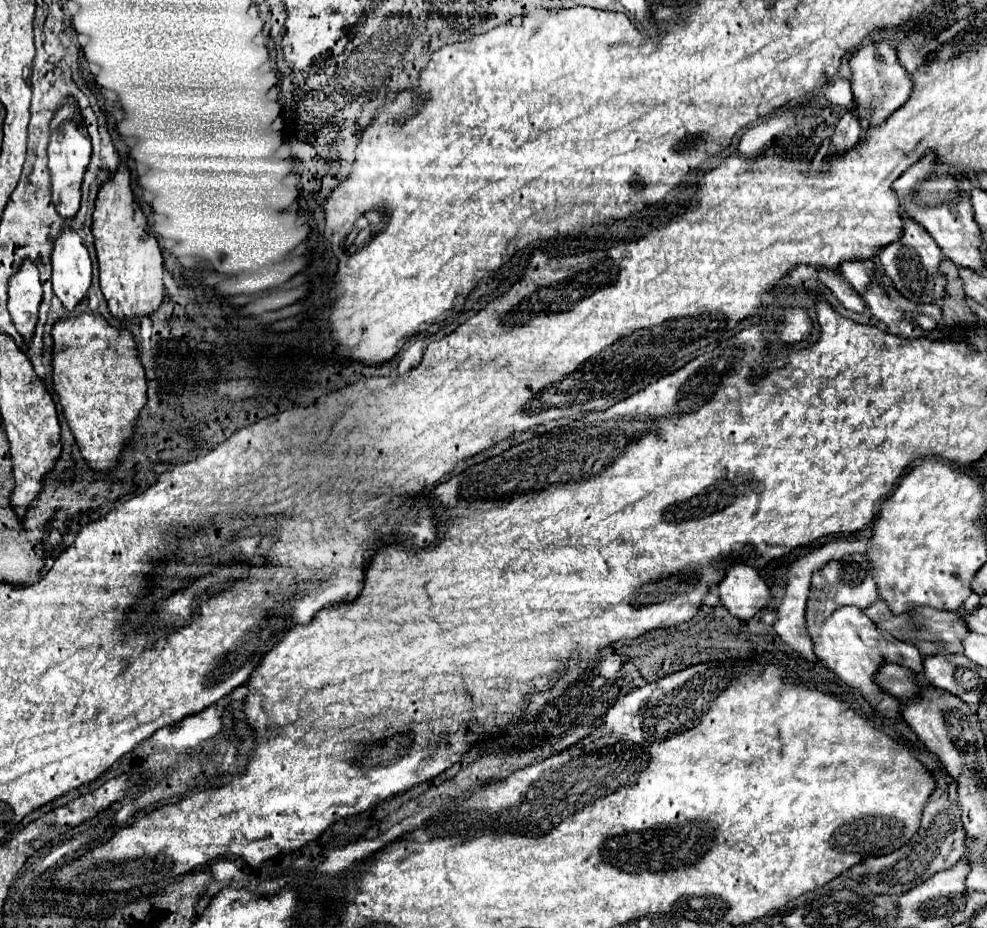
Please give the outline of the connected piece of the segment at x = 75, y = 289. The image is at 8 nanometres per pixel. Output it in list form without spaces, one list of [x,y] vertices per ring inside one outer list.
[[[65,227],[59,233],[57,241],[53,243],[51,265],[53,293],[69,311],[73,311],[73,307],[87,295],[91,285],[89,251],[75,229]]]

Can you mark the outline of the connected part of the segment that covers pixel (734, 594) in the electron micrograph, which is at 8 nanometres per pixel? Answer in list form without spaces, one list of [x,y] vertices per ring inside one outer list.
[[[727,561],[725,575],[719,581],[721,605],[737,619],[751,619],[769,601],[769,589],[751,565]]]

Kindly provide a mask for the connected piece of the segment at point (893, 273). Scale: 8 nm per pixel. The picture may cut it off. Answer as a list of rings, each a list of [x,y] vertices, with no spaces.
[[[903,215],[903,235],[893,245],[887,245],[877,253],[877,259],[881,261],[885,273],[893,279],[895,287],[915,301],[919,301],[919,295],[925,295],[925,291],[933,291],[935,297],[941,297],[945,293],[945,279],[939,273],[939,261],[941,261],[941,249],[937,249],[937,243],[917,221]]]

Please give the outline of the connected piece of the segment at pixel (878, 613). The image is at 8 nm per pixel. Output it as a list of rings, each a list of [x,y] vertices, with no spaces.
[[[877,599],[873,605],[869,605],[865,611],[863,611],[877,627],[877,631],[885,631],[889,635],[893,635],[895,639],[899,641],[905,641],[905,643],[913,643],[921,655],[935,655],[935,653],[963,653],[963,647],[961,647],[961,637],[965,635],[967,627],[965,623],[961,621],[961,617],[957,617],[957,613],[953,611],[939,611],[939,609],[933,609],[933,607],[911,607],[909,611],[905,613],[899,613],[899,615],[893,615],[889,611],[889,607],[885,605],[885,601]]]

